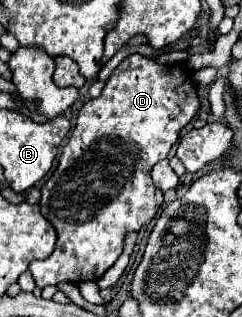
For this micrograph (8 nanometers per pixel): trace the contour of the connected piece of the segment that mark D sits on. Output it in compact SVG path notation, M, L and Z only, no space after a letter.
M131 54L131 56L127 56L127 58L115 68L115 72L113 72L111 78L107 80L107 84L105 84L101 96L95 98L95 100L89 100L89 102L83 104L83 108L79 110L75 130L73 130L71 138L67 140L67 144L63 146L63 154L61 154L61 158L59 158L59 166L57 166L57 170L51 174L51 178L43 184L43 188L41 188L41 202L39 202L39 204L41 204L41 212L43 212L43 216L55 226L55 230L57 230L57 244L55 244L55 250L53 250L53 254L51 254L49 258L45 258L45 260L35 260L35 262L29 264L29 272L33 274L33 278L35 278L35 282L37 282L39 288L45 288L47 284L59 284L59 282L99 280L99 278L117 262L117 258L119 258L121 252L123 252L123 244L125 244L127 234L139 232L139 228L141 228L145 222L149 222L149 220L157 214L159 206L163 204L163 194L161 194L161 190L157 190L157 188L153 186L151 168L153 168L159 160L163 160L163 158L169 154L171 146L177 142L177 138L179 138L179 134L181 134L181 128L187 126L187 124L197 116L199 108L201 108L201 98L199 98L197 86L195 86L195 82L193 82L193 72L191 72L185 64L159 64L157 60L147 58L147 56L143 56L143 54Z

